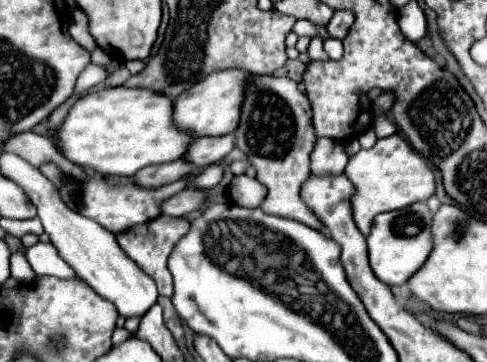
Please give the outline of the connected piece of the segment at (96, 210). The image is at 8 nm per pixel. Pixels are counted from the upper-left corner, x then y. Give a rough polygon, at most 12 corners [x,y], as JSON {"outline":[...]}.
{"outline":[[84,168],[86,218],[118,234],[160,214],[160,202],[189,186],[108,186]]}

